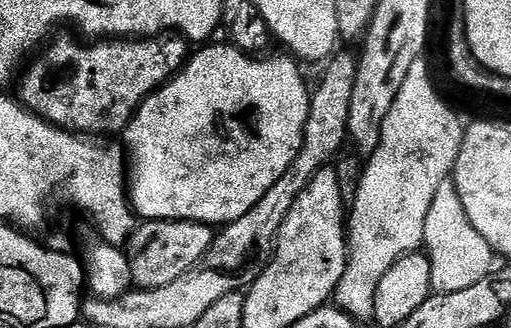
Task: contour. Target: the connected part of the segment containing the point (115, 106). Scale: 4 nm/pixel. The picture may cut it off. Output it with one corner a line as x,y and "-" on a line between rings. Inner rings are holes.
178,34
150,38
103,38
98,42
74,40
71,36
59,36
53,40
42,49
43,56
36,55
26,65
23,81
22,76
18,81
17,99
27,111
48,120
55,127
91,138
107,138
110,132
122,133
143,100
179,73
189,59
188,41

